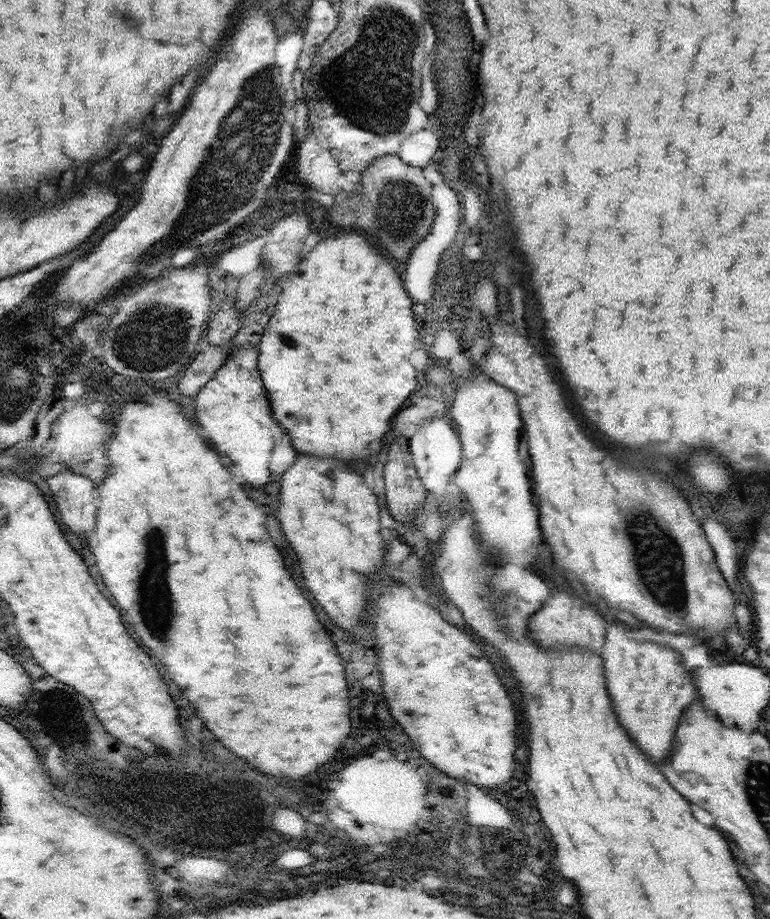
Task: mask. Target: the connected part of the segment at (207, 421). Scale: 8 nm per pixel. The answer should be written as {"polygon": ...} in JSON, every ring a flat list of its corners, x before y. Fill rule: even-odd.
{"polygon":[[239,348,231,354,225,364,217,370,215,378,209,380,195,400,195,420,203,438,211,440,219,454,231,458,231,464,241,474,241,478,253,486,265,484,269,480,269,456,275,438,283,436,281,426,271,418,271,408,265,396,265,386,261,372,257,368,259,348]]}

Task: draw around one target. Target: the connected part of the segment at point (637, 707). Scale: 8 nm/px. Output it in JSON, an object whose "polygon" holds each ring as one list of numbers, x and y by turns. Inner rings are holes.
{"polygon":[[623,624,607,626,601,652,603,676,607,680,609,698,613,700,613,710,619,714,617,722,651,762,661,766,669,752,677,720,695,696,695,686,691,674,683,670,677,652,651,642,635,642,629,638,629,632,631,628]]}

